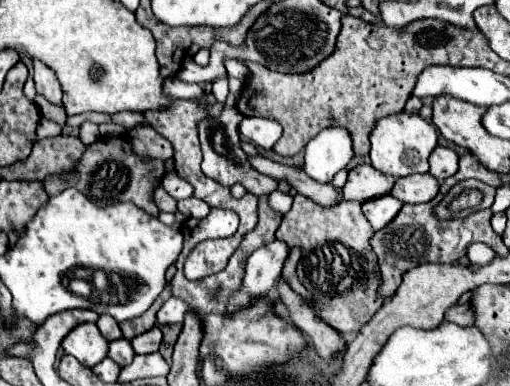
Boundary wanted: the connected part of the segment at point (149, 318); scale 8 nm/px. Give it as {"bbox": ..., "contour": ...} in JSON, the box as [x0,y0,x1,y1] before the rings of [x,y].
{"bbox":[120,290,170,340],"contour":[[[164,290],[164,292],[160,294],[160,300],[156,300],[156,304],[152,304],[152,308],[148,308],[148,312],[144,312],[144,316],[138,316],[138,318],[134,318],[134,320],[122,322],[122,324],[120,324],[122,336],[124,336],[126,340],[132,340],[134,336],[138,336],[138,334],[150,330],[150,328],[156,324],[156,312],[158,312],[160,304],[162,304],[166,298],[170,298],[170,292]]]}

